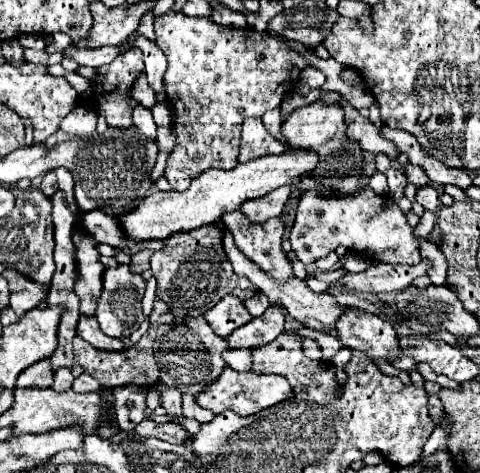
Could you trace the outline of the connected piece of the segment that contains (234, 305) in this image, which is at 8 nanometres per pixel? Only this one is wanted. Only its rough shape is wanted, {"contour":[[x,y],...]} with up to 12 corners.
{"contour":[[220,299],[204,317],[220,337],[252,321],[244,303]]}

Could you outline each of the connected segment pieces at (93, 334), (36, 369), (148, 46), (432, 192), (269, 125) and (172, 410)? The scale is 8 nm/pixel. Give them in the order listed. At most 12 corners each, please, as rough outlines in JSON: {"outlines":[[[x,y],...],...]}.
{"outlines":[[[82,315],[78,337],[96,349],[122,351],[146,333],[148,319],[126,339],[104,335],[94,317]],[[48,359],[30,365],[16,379],[16,387],[42,389],[52,383]],[[136,35],[124,53],[144,53],[148,85],[154,93],[164,93],[166,55],[160,47]],[[424,185],[416,193],[416,201],[436,213],[440,195],[436,187]],[[280,107],[262,117],[270,135],[280,139]],[[156,387],[162,393],[162,407],[168,415],[182,415],[178,391]]]}

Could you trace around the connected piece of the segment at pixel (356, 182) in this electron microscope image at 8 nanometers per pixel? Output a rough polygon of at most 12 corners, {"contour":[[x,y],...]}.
{"contour":[[320,103],[282,123],[290,149],[322,155],[310,177],[326,195],[364,183],[364,151],[344,111]]}

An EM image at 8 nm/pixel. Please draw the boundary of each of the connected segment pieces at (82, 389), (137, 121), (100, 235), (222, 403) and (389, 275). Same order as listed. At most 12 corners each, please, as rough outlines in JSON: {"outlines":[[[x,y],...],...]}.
{"outlines":[[[82,373],[74,379],[72,389],[78,393],[100,391],[94,377]],[[136,107],[132,119],[134,125],[156,141],[156,123],[150,109]],[[102,211],[80,215],[80,231],[126,253],[158,251],[156,243],[128,243],[116,219]],[[226,367],[196,403],[254,415],[294,395],[280,375]],[[370,263],[338,283],[350,293],[404,291],[432,267]]]}

